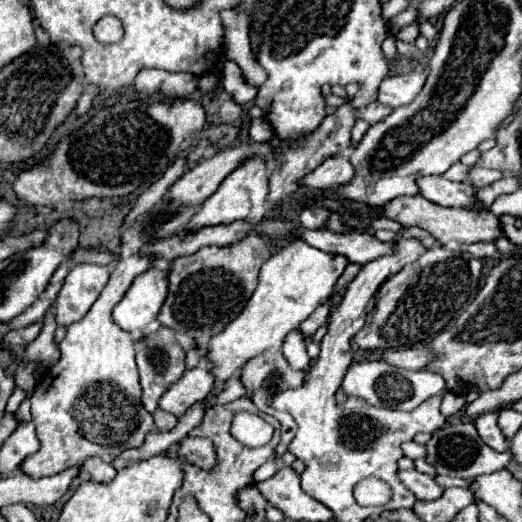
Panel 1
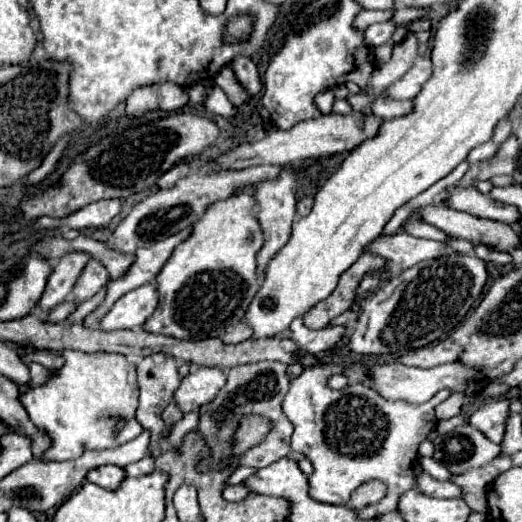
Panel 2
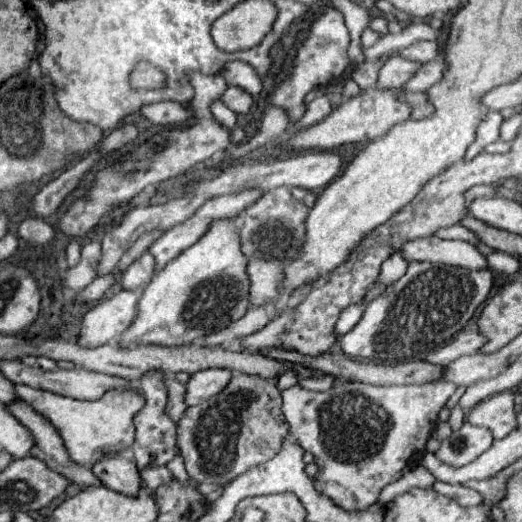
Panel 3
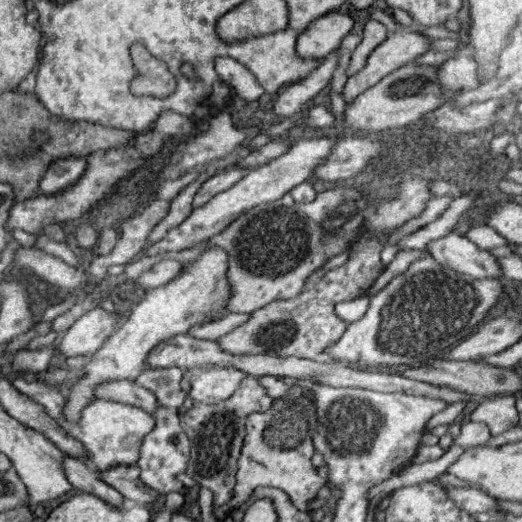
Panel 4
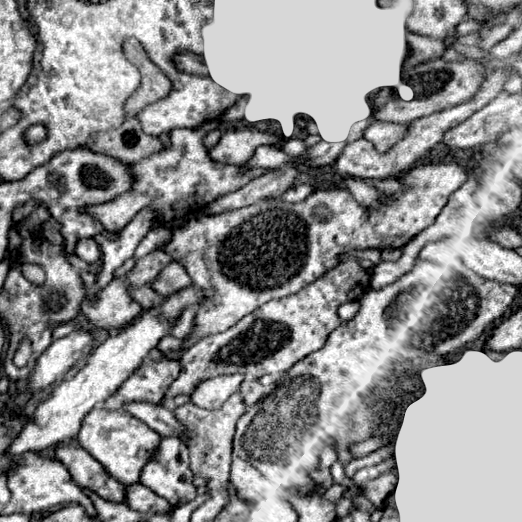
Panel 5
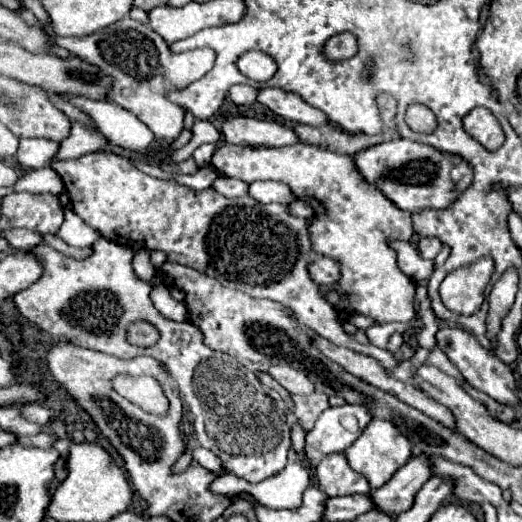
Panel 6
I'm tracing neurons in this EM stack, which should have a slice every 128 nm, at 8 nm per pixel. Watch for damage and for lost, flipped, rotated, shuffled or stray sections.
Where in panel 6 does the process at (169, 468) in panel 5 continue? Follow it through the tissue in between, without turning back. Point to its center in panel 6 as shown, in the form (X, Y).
(335, 479)

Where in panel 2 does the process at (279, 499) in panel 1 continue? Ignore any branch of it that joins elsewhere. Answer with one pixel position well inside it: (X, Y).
(285, 480)

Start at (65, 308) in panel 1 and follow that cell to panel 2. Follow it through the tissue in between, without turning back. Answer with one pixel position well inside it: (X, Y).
(93, 278)

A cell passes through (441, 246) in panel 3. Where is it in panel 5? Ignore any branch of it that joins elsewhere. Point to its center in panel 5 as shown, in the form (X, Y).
(499, 265)

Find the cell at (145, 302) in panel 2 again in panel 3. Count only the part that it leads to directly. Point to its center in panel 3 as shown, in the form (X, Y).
(107, 323)

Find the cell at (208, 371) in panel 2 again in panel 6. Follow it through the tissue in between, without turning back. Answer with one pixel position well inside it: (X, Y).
(293, 381)

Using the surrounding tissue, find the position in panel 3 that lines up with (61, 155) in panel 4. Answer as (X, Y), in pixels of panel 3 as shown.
(61, 155)

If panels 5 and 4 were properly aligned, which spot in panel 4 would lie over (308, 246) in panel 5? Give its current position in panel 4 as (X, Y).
(313, 240)

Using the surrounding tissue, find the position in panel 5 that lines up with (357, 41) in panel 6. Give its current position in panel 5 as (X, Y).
(159, 47)

